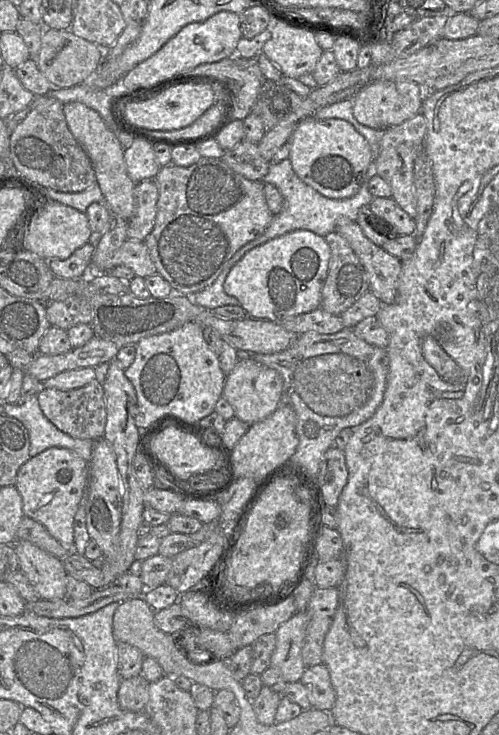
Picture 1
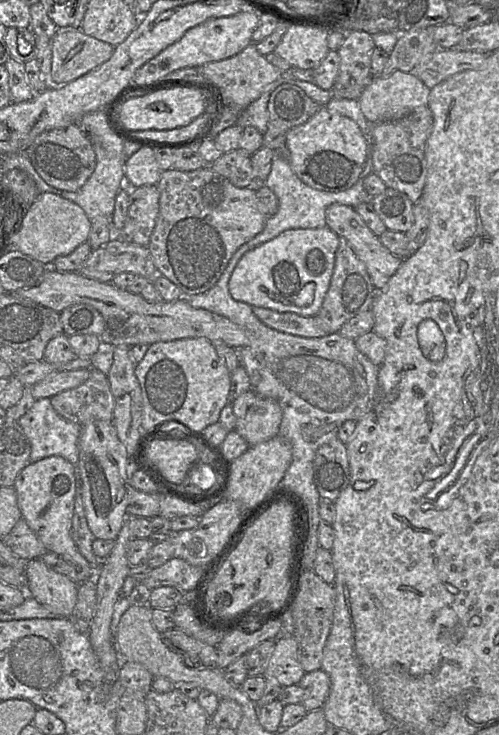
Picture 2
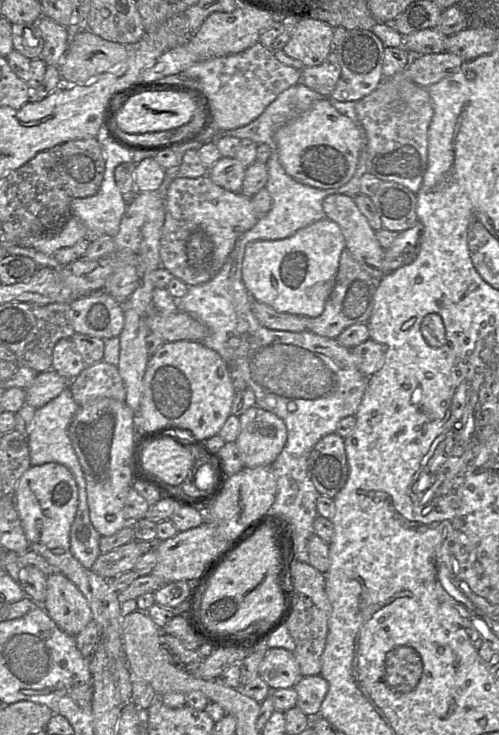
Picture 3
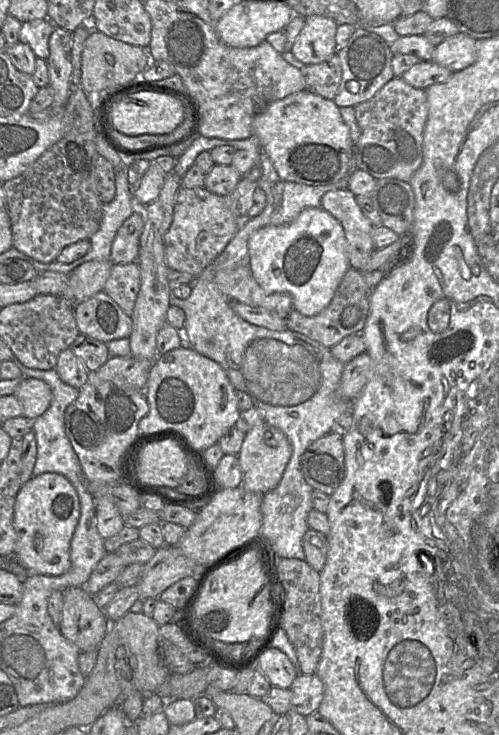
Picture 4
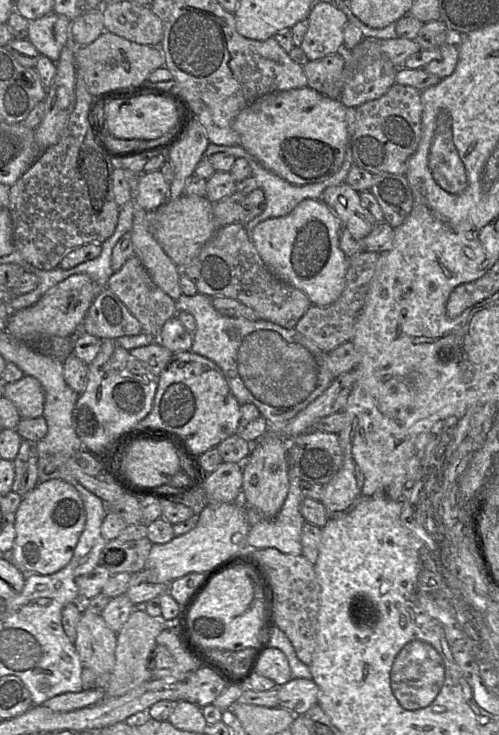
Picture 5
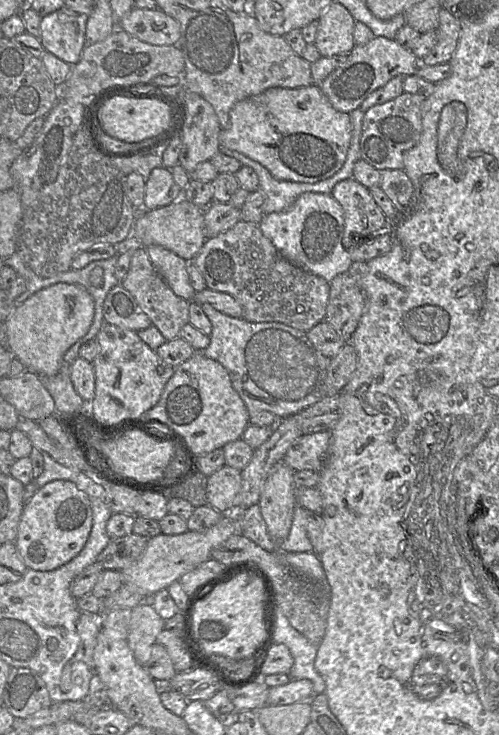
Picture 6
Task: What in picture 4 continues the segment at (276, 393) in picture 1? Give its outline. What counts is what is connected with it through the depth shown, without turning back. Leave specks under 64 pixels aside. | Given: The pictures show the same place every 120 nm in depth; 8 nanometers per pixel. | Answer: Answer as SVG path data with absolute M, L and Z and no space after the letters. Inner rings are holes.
M263 421L245 434L238 459L242 470L242 487L246 490L266 494L275 489L281 481L292 453L287 436L278 428Z

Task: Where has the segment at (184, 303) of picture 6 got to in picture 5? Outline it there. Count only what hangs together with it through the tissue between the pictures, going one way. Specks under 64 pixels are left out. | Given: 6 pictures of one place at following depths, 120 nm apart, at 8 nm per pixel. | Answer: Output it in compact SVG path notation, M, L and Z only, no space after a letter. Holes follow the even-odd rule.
M136 255L131 256L121 269L111 275L107 288L115 293L130 313L137 318L142 331L153 337L155 341L159 339L165 322L177 314L176 301L156 285Z

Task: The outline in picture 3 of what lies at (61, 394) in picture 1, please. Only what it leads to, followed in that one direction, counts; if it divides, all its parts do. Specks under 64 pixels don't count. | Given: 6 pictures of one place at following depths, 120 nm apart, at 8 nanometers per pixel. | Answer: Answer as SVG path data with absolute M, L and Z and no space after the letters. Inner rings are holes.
M103 360L85 369L69 382L74 401L83 406L97 398L112 398L125 402L126 389L115 365Z

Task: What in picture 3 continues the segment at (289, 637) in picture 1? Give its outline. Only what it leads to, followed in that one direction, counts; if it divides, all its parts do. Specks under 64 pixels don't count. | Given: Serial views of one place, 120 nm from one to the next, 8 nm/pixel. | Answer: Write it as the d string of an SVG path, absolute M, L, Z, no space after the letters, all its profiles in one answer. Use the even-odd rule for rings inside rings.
M284 648L266 650L259 676L271 690L293 688L301 678L294 654Z

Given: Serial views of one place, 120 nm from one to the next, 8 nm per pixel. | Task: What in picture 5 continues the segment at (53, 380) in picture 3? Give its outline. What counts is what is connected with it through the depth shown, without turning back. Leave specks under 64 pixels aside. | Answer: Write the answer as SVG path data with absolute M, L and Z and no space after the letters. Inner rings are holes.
M24 375L18 381L4 383L3 396L15 405L21 418L37 418L43 415L45 394L35 377Z

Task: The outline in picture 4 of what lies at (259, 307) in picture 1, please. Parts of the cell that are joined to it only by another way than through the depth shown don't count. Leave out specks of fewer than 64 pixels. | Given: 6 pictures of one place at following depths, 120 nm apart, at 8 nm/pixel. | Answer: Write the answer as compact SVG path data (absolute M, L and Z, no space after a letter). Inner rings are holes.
M321 207L305 208L288 224L258 229L248 240L248 252L258 284L268 293L290 294L293 309L305 316L315 316L329 305L350 267L344 229Z

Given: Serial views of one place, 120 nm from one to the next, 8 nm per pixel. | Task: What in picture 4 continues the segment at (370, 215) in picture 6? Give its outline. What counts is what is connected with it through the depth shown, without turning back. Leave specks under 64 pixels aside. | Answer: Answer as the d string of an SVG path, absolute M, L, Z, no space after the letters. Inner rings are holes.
M347 188L325 193L321 198L321 208L341 223L347 242L349 265L360 270L375 250L371 220L362 213L355 195Z

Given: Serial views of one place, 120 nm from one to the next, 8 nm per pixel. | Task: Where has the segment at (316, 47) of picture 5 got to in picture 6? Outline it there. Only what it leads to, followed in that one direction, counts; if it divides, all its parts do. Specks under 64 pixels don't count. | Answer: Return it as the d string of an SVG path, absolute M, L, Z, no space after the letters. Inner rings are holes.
M332 2L318 19L314 45L323 57L349 54L356 46L353 32L356 20L340 3Z

